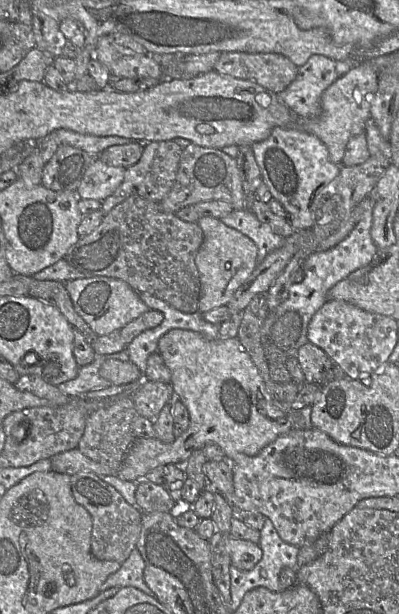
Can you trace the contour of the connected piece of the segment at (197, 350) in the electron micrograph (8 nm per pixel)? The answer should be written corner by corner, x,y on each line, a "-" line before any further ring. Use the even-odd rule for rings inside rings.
172,329
160,338
157,353
170,370
170,385
174,396
186,406
189,412
189,427
171,443
165,443
156,437
135,439
122,466
117,470
117,477
137,483
159,466
182,465
195,450
203,449
207,444
219,445
227,459
233,459
240,453
255,456
278,437
292,430
287,414
273,404
257,367
238,338
219,337
209,340
194,331

